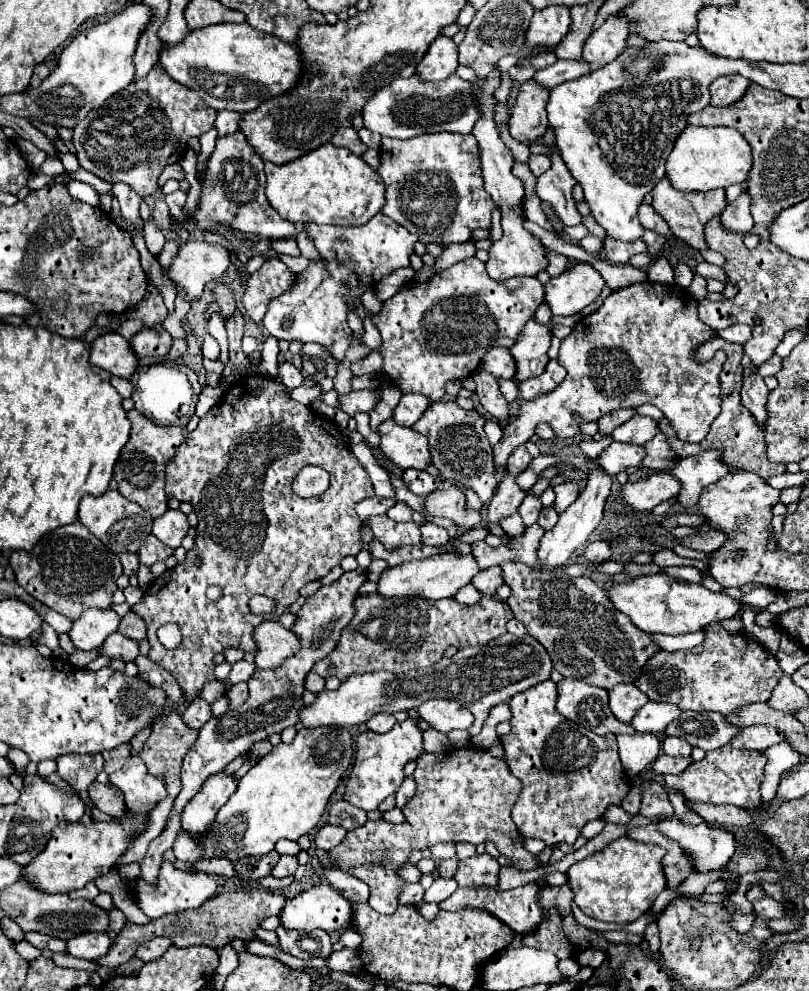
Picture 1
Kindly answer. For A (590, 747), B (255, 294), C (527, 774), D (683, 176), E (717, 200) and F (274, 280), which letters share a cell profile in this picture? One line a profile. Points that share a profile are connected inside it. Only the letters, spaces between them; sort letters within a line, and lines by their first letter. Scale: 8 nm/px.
A C
B F
D
E

